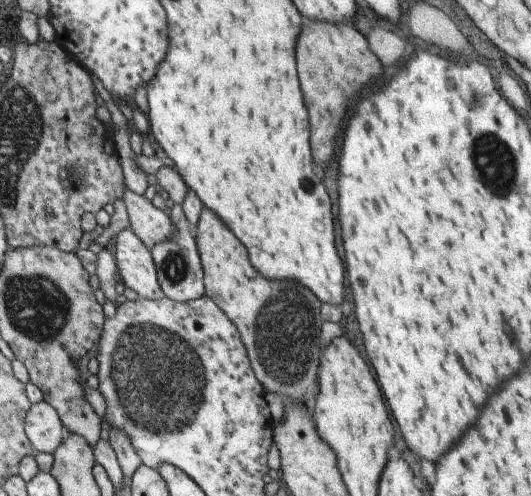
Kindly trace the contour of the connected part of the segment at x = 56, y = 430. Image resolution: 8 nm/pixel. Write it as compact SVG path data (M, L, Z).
M47 403L31 404L24 418L24 433L33 452L53 454L63 440L63 425Z

